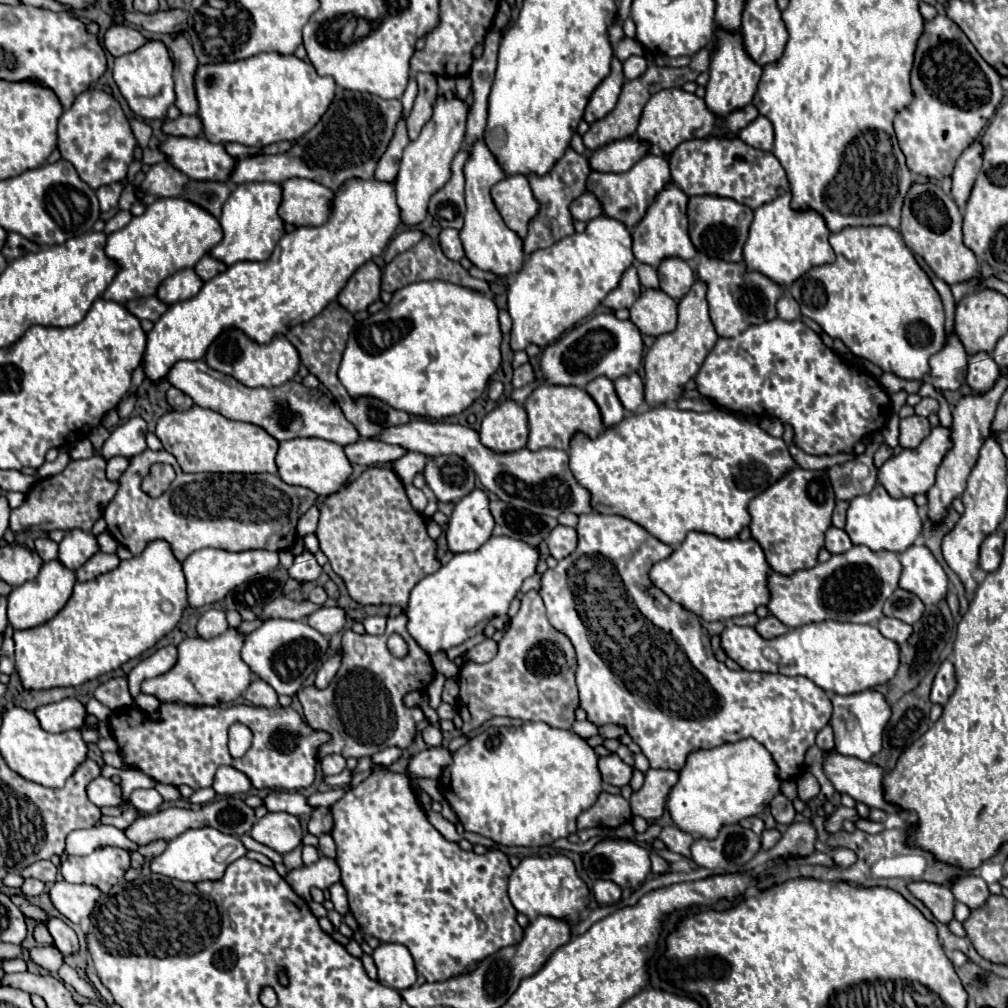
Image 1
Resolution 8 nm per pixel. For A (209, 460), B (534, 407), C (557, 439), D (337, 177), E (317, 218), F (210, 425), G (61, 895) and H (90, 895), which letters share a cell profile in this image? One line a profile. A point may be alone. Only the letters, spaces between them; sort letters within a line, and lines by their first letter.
A F
B C
D
E
G H

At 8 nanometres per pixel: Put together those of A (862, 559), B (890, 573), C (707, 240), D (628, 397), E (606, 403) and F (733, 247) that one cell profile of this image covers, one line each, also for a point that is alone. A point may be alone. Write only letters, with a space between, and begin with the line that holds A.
A B
C F
D
E

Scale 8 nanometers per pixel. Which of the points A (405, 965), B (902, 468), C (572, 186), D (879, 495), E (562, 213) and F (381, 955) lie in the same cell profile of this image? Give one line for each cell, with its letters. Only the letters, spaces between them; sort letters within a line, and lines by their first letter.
A F
B
C E
D

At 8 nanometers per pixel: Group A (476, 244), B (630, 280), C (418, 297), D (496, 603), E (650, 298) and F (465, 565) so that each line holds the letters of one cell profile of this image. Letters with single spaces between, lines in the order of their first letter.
A
B
C
D F
E

